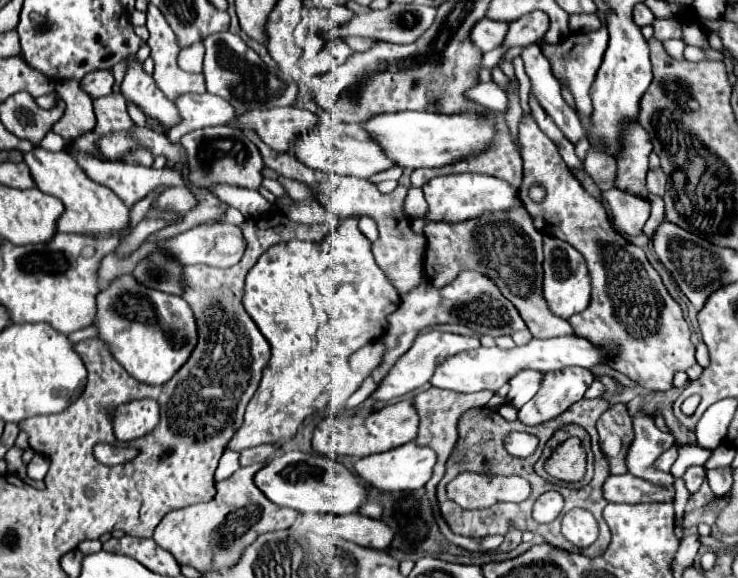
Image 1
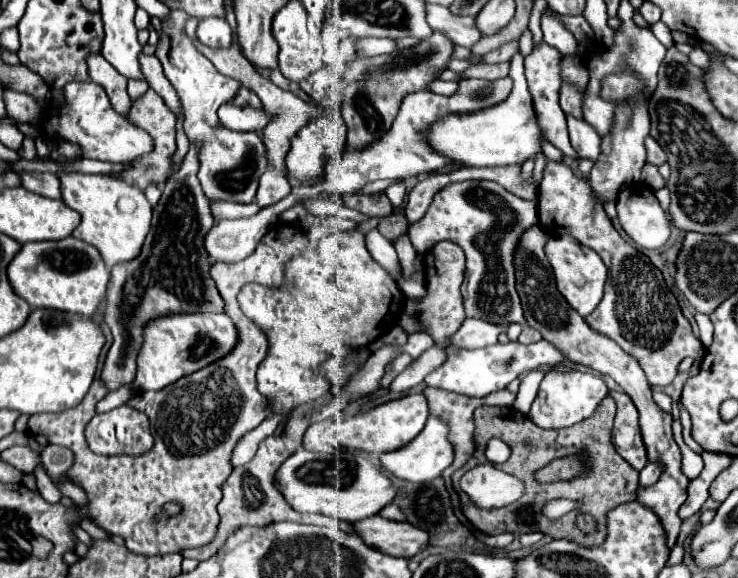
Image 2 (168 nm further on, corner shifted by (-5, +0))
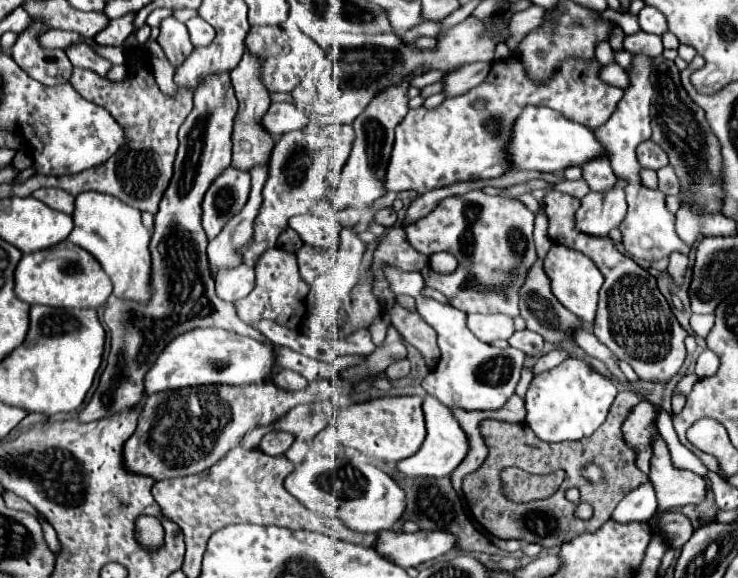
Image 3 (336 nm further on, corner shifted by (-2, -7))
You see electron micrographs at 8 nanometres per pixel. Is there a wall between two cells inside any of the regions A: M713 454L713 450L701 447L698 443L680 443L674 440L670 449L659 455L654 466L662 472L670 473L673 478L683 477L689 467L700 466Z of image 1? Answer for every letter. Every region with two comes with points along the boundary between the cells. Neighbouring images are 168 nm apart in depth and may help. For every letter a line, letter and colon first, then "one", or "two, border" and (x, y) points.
A: two, border (674, 443), (677, 455), (670, 467), (670, 472)

